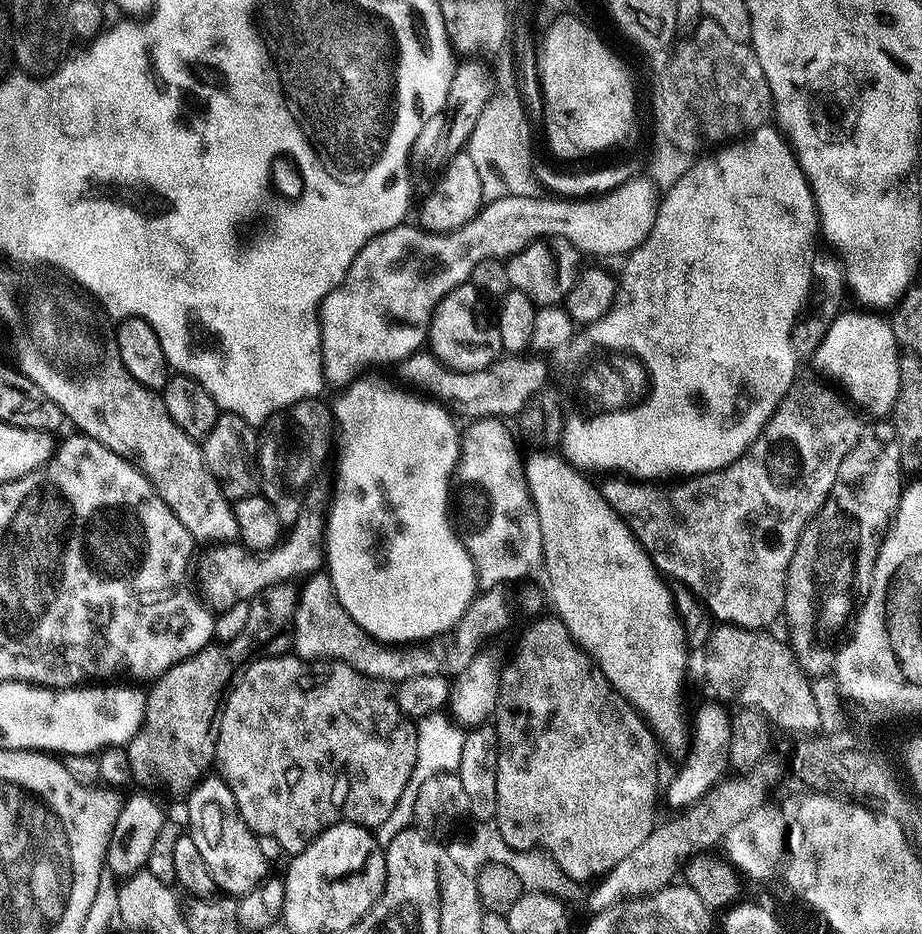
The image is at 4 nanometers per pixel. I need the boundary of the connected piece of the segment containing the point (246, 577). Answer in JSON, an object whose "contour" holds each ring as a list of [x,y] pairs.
{"contour":[[[320,482],[313,483],[308,493],[304,495],[302,506],[298,510],[298,518],[296,523],[291,525],[289,534],[286,538],[281,539],[276,547],[271,548],[269,552],[261,552],[259,554],[247,549],[239,542],[220,542],[212,548],[204,557],[198,560],[198,591],[206,601],[209,608],[217,613],[226,611],[230,606],[234,606],[238,602],[247,600],[251,602],[262,590],[274,586],[275,584],[283,584],[285,582],[295,581],[295,576],[299,578],[307,577],[309,574],[315,574],[321,571],[324,564],[324,527],[328,521],[328,505],[330,503],[330,492],[326,487],[323,488]]]}

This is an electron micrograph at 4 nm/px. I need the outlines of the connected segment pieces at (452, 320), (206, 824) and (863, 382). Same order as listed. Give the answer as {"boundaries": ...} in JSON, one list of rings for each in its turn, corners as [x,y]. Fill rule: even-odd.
{"boundaries":[[[[470,282],[450,290],[450,294],[446,294],[446,298],[438,302],[428,327],[427,343],[430,345],[432,355],[442,361],[446,367],[459,372],[489,368],[502,355],[499,327],[483,328],[476,321],[476,299],[478,299],[476,287]]],[[[208,774],[197,783],[186,797],[188,828],[203,861],[209,867],[213,881],[221,893],[232,898],[245,896],[250,890],[269,879],[268,856],[264,853],[261,837],[242,818],[234,802],[230,786],[219,774]]],[[[872,310],[848,311],[841,311],[834,318],[818,342],[814,353],[816,368],[822,375],[829,376],[824,377],[829,381],[837,380],[832,382],[843,389],[847,399],[857,409],[865,408],[872,418],[887,417],[893,402],[898,398],[898,370],[902,349],[890,330],[889,321],[880,317],[883,315]]]]}

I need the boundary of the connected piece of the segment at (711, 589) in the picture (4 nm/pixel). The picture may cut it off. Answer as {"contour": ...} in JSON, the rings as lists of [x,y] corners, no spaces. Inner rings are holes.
{"contour":[[[793,383],[792,389],[782,398],[776,412],[766,422],[758,438],[733,464],[727,464],[725,468],[719,468],[716,472],[703,472],[701,476],[689,476],[679,482],[641,482],[631,478],[608,478],[605,479],[608,480],[605,484],[599,485],[600,495],[628,525],[628,529],[635,534],[636,541],[648,551],[648,557],[652,559],[652,565],[657,572],[665,577],[673,576],[674,579],[681,580],[693,592],[692,596],[700,601],[720,624],[737,624],[739,628],[768,630],[773,627],[771,624],[775,620],[781,619],[784,611],[784,583],[790,566],[790,558],[794,558],[794,550],[798,546],[798,538],[813,514],[819,512],[826,502],[830,494],[830,486],[834,486],[838,466],[842,466],[842,458],[846,458],[846,454],[854,450],[862,431],[862,423],[860,424],[859,418],[855,416],[857,413],[853,405],[835,387],[827,383],[824,383],[825,385],[800,383]]]}

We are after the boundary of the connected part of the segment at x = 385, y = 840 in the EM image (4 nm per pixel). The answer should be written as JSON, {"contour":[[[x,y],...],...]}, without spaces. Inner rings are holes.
{"contour":[[[445,711],[432,712],[429,715],[419,717],[416,727],[416,737],[418,738],[418,758],[415,762],[415,768],[412,771],[410,782],[403,791],[403,796],[398,800],[390,817],[386,821],[375,827],[374,835],[382,846],[386,846],[392,841],[398,833],[406,827],[409,827],[414,821],[414,802],[417,801],[418,790],[426,778],[434,777],[438,773],[459,771],[462,760],[462,744],[464,742],[465,731],[451,720],[451,717]]]}

